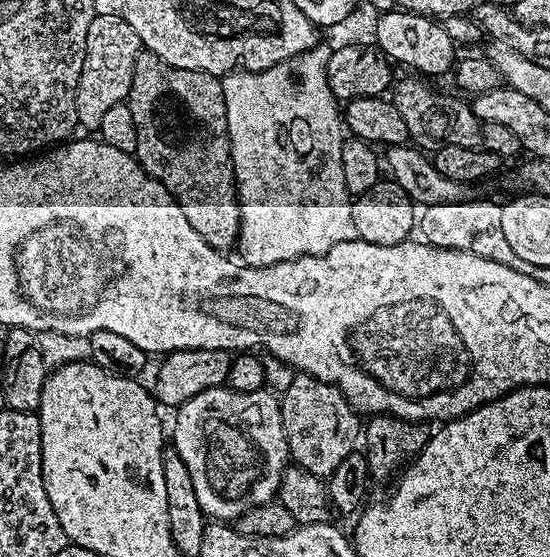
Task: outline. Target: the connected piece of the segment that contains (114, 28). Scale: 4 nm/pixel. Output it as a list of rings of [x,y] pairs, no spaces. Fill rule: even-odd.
[[[96,16],[89,22],[89,34],[83,51],[81,78],[75,91],[75,119],[91,130],[98,129],[101,118],[109,106],[124,103],[133,82],[135,59],[141,45],[138,34],[122,16]]]

